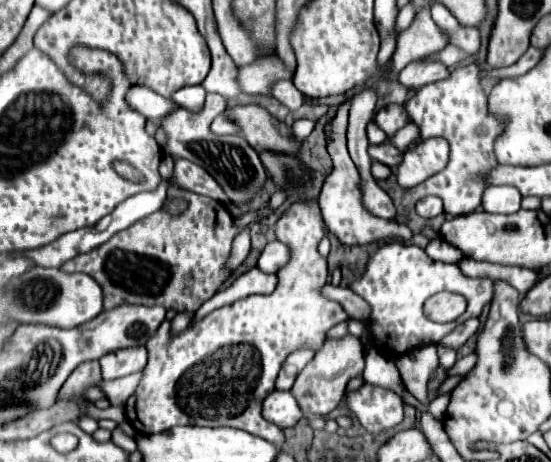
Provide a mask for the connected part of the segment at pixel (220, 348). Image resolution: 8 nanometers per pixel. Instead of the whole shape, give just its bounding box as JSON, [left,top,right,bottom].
[124,202,348,446]

